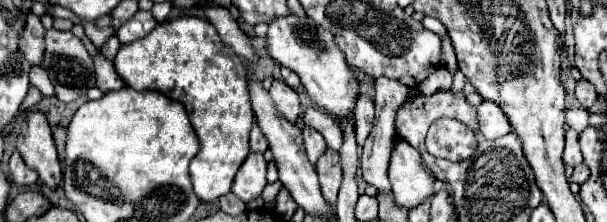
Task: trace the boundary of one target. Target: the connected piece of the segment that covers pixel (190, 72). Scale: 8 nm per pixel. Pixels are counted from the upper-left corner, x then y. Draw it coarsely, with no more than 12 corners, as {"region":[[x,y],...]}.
{"region":[[203,17],[121,45],[137,91],[187,107],[201,201],[231,191],[253,113],[243,59]]}

